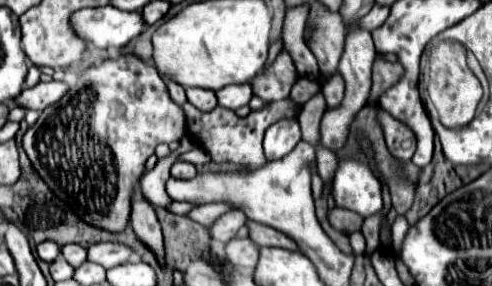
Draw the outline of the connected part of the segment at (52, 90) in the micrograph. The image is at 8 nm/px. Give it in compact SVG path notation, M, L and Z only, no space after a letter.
M50 81L50 83L38 83L32 89L24 89L18 95L18 105L24 109L46 109L52 103L60 101L68 93L68 85L62 81Z

